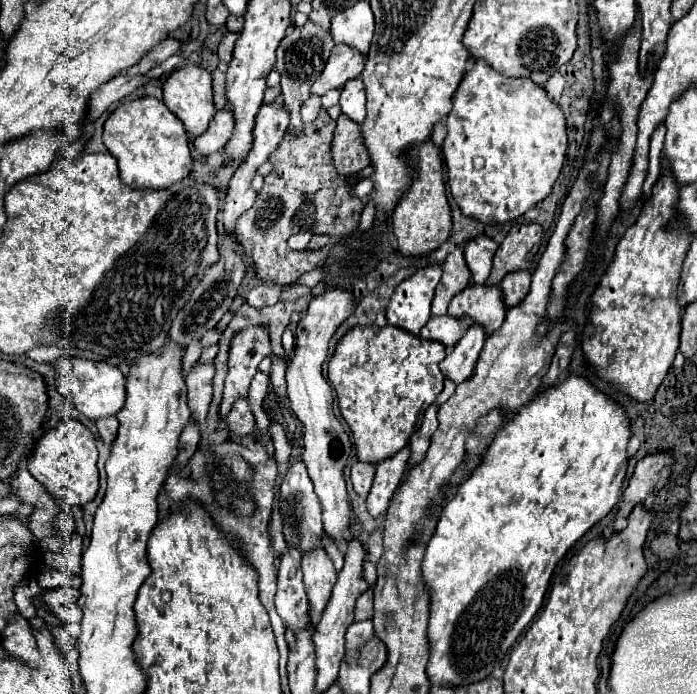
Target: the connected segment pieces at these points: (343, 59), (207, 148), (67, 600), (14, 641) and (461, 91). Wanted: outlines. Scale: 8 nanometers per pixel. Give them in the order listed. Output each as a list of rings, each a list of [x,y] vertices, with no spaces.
[[[335,45],[331,49],[331,57],[319,75],[319,79],[311,85],[311,97],[323,97],[331,89],[341,89],[349,79],[359,77],[365,67],[365,57],[345,45]]]
[[[229,109],[217,111],[207,133],[195,139],[195,149],[199,151],[199,155],[211,155],[213,151],[225,147],[225,143],[233,135],[233,129],[235,129],[235,117],[231,115],[231,111]]]
[[[59,587],[53,591],[47,591],[43,601],[49,605],[49,609],[59,615],[65,623],[79,623],[83,619],[83,611],[79,611],[79,593],[73,587]]]
[[[15,615],[7,621],[7,629],[1,635],[1,645],[7,651],[11,651],[11,655],[21,657],[23,663],[27,663],[27,667],[39,667],[41,655],[31,635],[31,625],[21,615]]]
[[[477,63],[477,69],[465,73],[453,95],[453,109],[447,115],[447,137],[441,151],[447,163],[451,195],[463,215],[479,219],[481,223],[505,223],[521,217],[551,193],[567,151],[565,113],[547,91],[531,83],[531,79],[507,77],[487,63]]]

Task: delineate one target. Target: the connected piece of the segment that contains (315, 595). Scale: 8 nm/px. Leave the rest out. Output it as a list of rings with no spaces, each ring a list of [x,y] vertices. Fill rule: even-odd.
[[[317,547],[315,551],[307,551],[307,555],[301,557],[301,569],[311,611],[315,617],[319,617],[325,611],[327,601],[331,597],[331,589],[337,581],[337,571],[325,549]]]

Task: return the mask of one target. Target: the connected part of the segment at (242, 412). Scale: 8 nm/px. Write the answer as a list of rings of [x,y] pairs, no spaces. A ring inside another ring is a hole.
[[[239,397],[233,403],[229,415],[225,415],[219,423],[221,423],[219,429],[227,433],[225,437],[227,443],[241,443],[239,439],[245,439],[245,437],[257,439],[257,423],[249,405],[249,397]]]

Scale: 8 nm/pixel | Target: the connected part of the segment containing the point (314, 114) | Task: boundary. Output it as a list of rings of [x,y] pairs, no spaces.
[[[317,97],[309,99],[307,105],[301,109],[301,119],[303,119],[305,123],[315,123],[315,119],[319,117],[319,109],[321,109],[319,99],[317,99]]]

